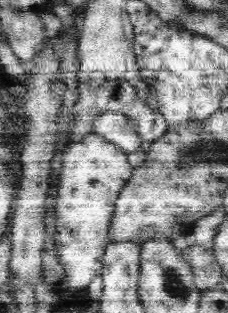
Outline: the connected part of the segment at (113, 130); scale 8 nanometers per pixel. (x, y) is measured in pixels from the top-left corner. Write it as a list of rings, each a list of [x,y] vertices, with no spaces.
[[[103,111],[91,123],[92,133],[121,148],[125,152],[141,150],[142,138],[134,124],[124,114]]]

